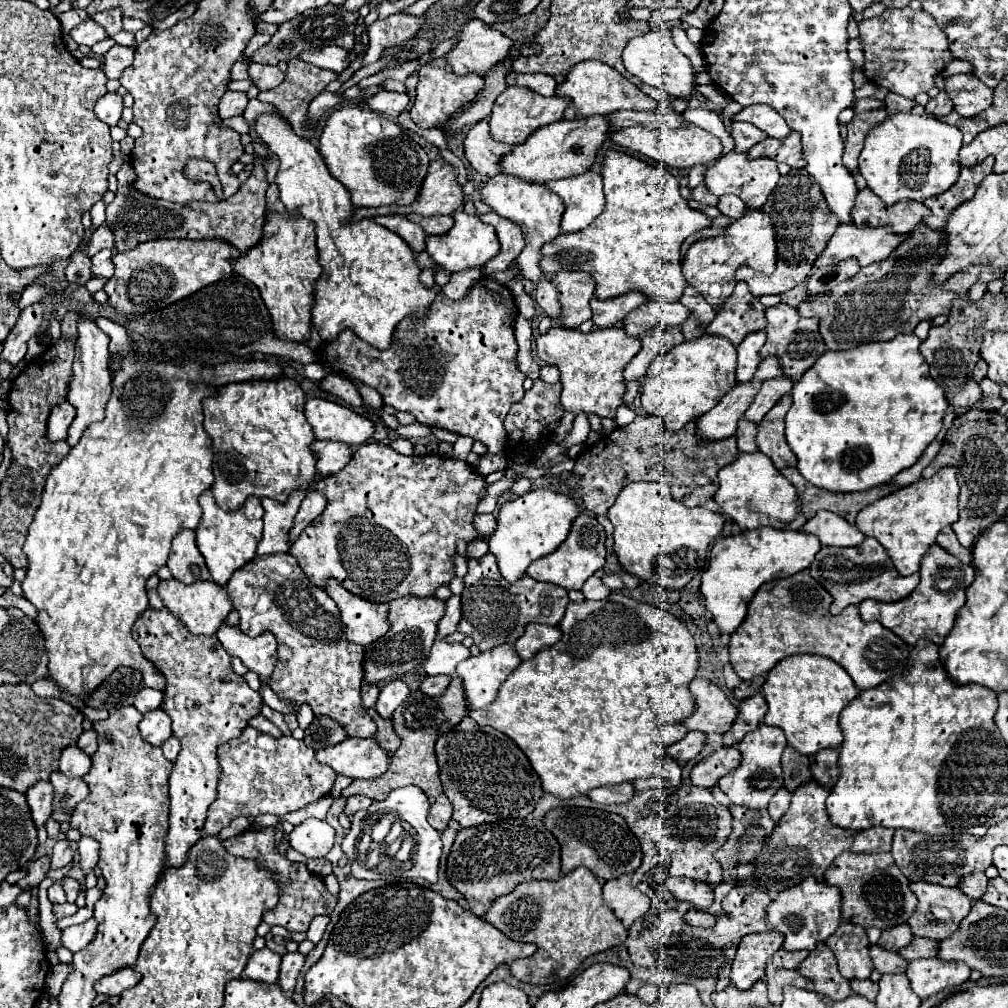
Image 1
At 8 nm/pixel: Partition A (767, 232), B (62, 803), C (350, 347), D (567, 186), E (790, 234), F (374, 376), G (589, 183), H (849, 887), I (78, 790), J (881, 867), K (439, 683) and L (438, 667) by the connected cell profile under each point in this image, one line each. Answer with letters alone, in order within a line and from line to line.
A
B I
C F
D G
E
H J
K
L

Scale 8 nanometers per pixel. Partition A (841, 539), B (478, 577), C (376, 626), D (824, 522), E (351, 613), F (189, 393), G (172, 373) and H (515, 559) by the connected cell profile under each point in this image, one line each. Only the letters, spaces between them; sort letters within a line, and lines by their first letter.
A D
B
C E
F G
H

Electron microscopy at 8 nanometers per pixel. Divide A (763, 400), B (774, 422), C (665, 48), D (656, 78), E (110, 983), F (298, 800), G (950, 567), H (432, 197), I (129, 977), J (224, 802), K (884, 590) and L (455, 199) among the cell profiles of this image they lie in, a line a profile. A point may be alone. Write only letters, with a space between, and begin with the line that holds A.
A
B
C D
E I
F J
G
H L
K

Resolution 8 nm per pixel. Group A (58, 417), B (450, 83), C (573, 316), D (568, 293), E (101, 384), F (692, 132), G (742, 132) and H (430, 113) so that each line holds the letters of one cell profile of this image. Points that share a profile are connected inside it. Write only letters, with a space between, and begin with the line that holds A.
A
B H
C D
E
F
G

